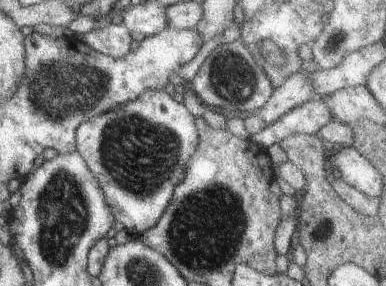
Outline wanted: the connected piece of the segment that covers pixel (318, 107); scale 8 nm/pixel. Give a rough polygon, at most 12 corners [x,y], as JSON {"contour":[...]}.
{"contour":[[321,98],[295,107],[250,140],[267,149],[316,135],[333,115]]}

